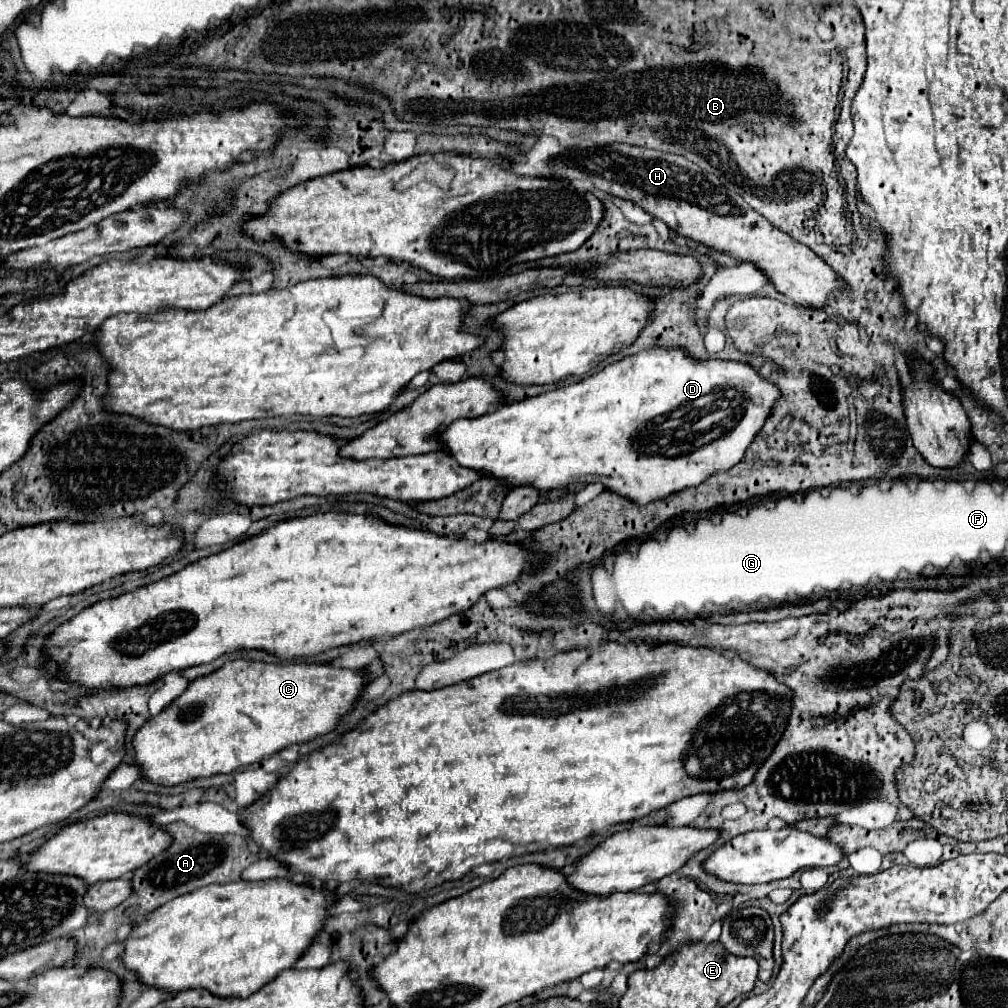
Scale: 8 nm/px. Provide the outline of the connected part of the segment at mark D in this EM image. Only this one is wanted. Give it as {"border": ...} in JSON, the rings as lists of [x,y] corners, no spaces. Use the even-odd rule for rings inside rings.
{"border":[[[648,349],[648,351],[640,351],[636,355],[624,357],[618,363],[606,365],[604,369],[596,371],[594,375],[554,389],[554,391],[546,391],[540,393],[536,397],[528,397],[510,405],[500,405],[496,411],[474,417],[474,419],[456,419],[452,425],[444,427],[442,433],[438,435],[438,443],[442,445],[442,451],[446,451],[458,465],[466,467],[466,469],[474,469],[478,473],[482,473],[484,477],[492,477],[498,481],[498,485],[506,485],[508,489],[520,487],[520,485],[530,485],[536,487],[538,491],[552,491],[558,487],[568,487],[572,483],[596,483],[600,481],[604,485],[606,491],[612,491],[616,495],[622,495],[638,505],[646,505],[650,501],[662,499],[670,493],[682,491],[686,487],[696,487],[702,481],[708,479],[708,475],[716,473],[716,471],[726,471],[732,465],[736,465],[748,445],[752,443],[754,435],[762,429],[766,415],[770,415],[770,407],[774,405],[774,399],[780,395],[778,387],[774,387],[766,377],[762,377],[758,371],[754,371],[750,365],[746,363],[738,363],[738,361],[720,361],[720,359],[712,359],[712,361],[696,361],[692,357],[688,357],[688,353],[684,349]]]}

